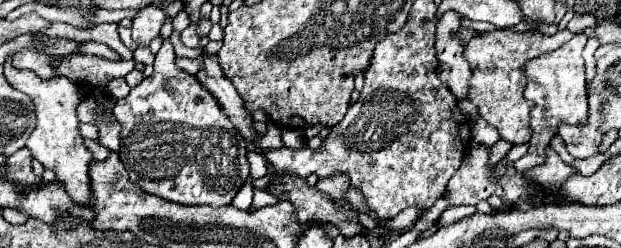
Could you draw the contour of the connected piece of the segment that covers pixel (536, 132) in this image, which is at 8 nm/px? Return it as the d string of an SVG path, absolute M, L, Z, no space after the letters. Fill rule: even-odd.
M576 33L568 43L564 43L556 51L550 51L526 63L524 73L528 83L524 89L524 97L534 103L530 115L532 137L528 141L526 155L514 163L518 173L524 173L544 163L544 149L548 147L550 139L556 135L560 121L566 121L570 125L580 125L586 121L588 103L586 103L586 73L584 73L584 59L582 59L582 49L586 45L586 39L588 37L584 33Z

